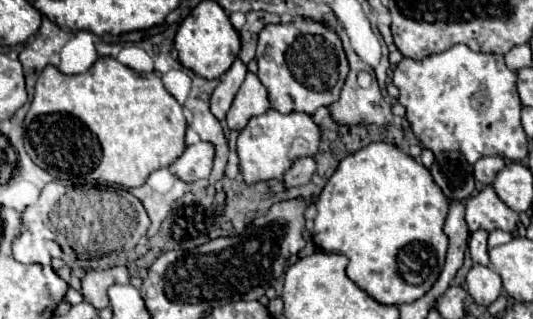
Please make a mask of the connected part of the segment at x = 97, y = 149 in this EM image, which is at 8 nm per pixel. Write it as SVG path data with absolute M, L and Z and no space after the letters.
M103 56L87 72L67 76L47 66L35 84L35 98L25 116L25 150L31 160L61 182L83 186L105 182L117 186L141 186L151 172L171 166L185 150L187 120L183 106L167 92L157 72L137 72L117 58Z

